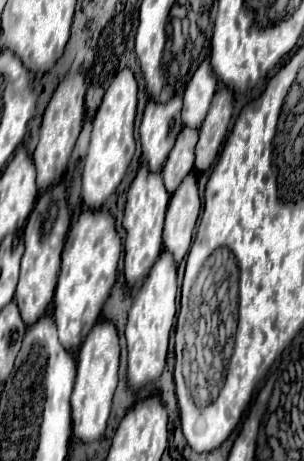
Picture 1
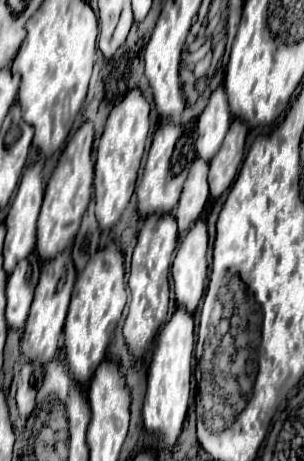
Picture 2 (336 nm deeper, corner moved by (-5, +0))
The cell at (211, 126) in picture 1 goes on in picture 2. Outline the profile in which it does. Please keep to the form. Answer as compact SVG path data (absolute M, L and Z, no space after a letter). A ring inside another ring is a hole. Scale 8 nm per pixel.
M234 120L228 136L220 148L220 152L212 158L210 162L210 194L212 198L220 198L230 184L234 182L240 164L244 160L244 144L246 144L246 136L248 136L248 128L244 122Z

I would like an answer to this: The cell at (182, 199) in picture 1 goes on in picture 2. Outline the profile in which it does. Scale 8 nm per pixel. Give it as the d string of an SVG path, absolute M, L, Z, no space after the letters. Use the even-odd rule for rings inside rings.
M198 220L190 228L190 232L182 238L172 264L176 302L184 306L190 314L194 314L204 294L204 280L208 270L206 248L208 248L206 224Z

